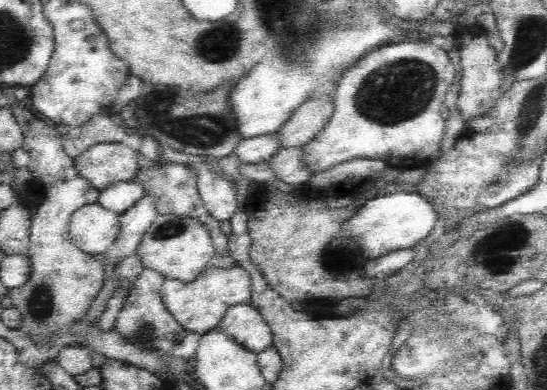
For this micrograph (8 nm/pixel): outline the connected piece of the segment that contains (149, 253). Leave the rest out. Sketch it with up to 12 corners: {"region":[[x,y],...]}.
{"region":[[159,215],[141,236],[144,268],[191,283],[216,254],[197,219]]}

